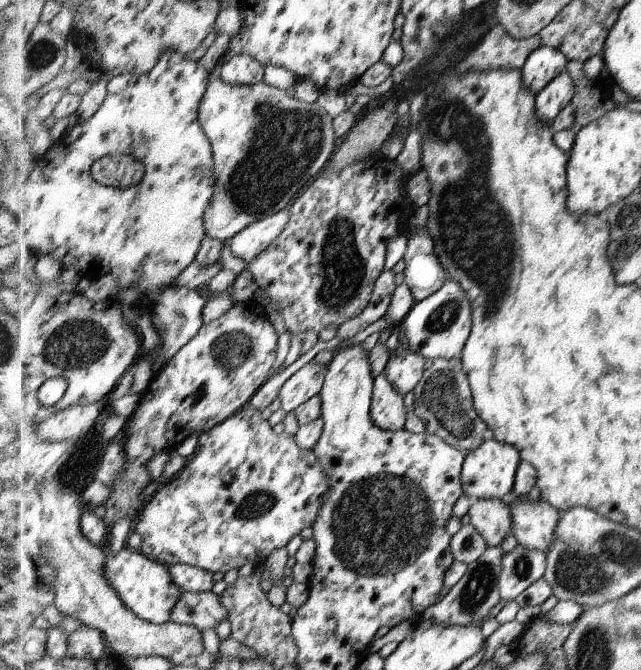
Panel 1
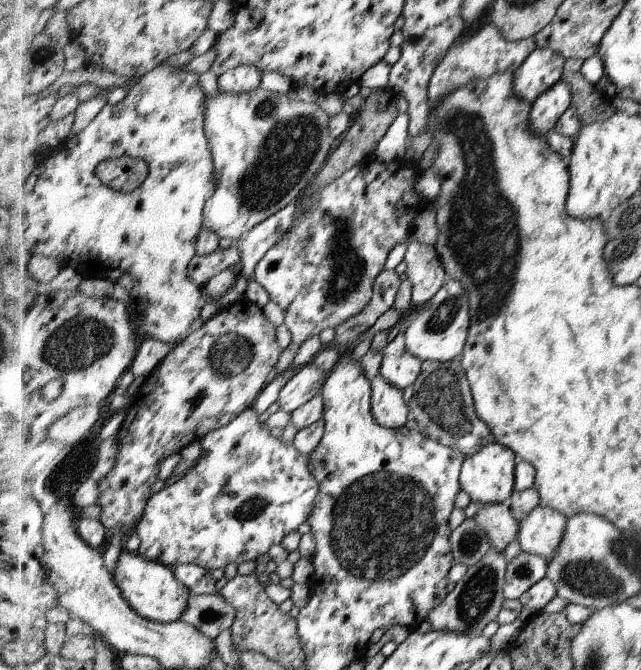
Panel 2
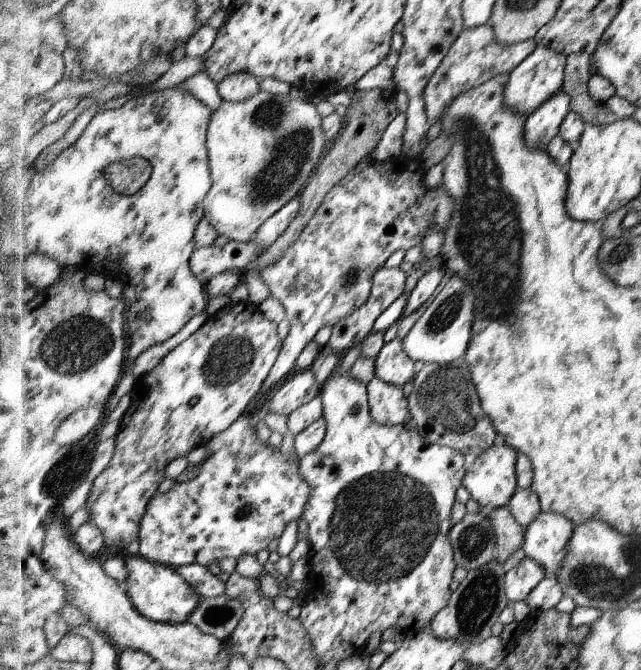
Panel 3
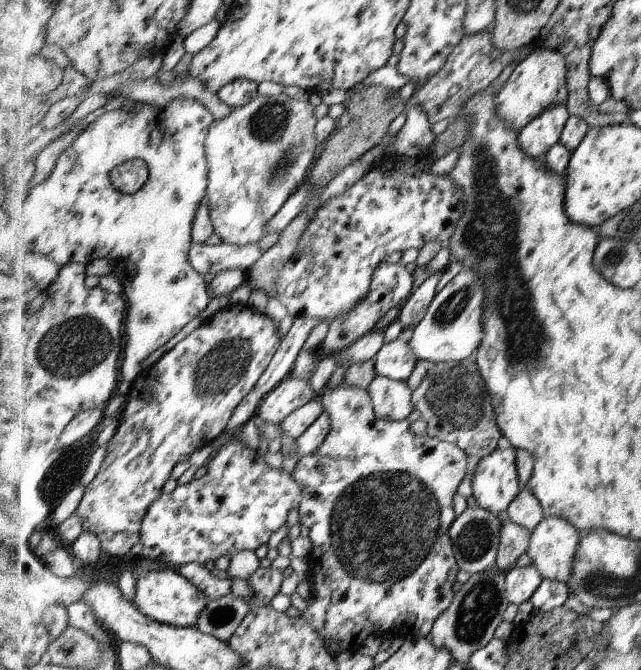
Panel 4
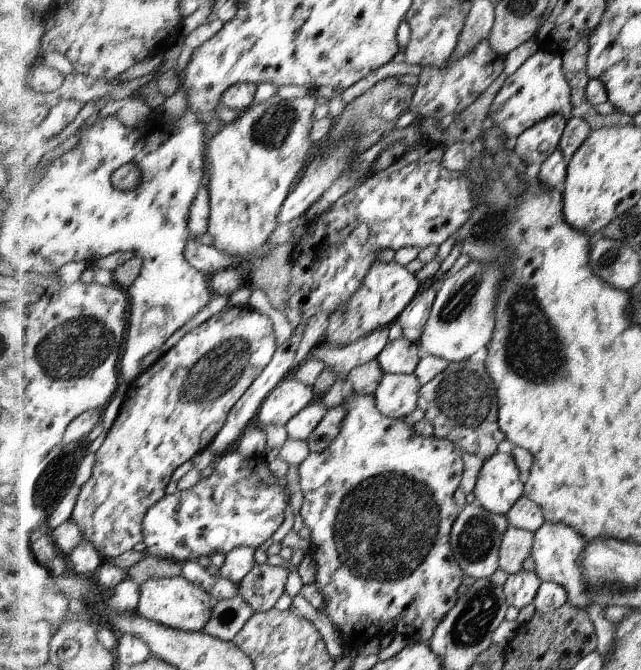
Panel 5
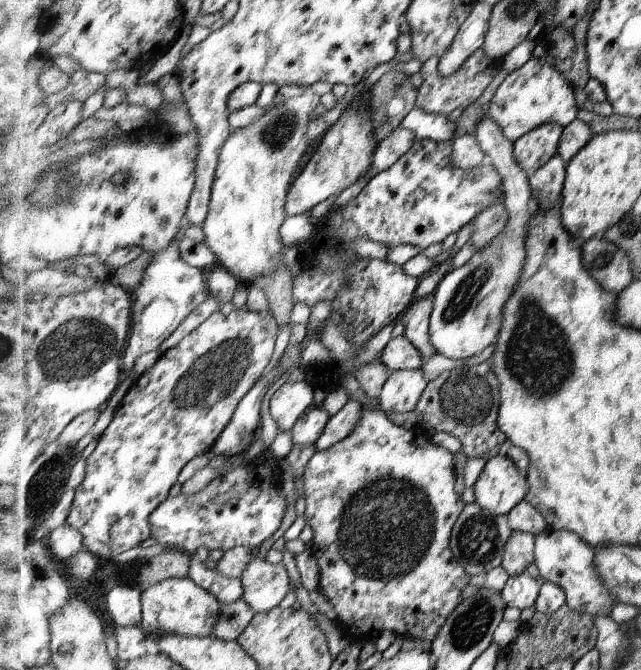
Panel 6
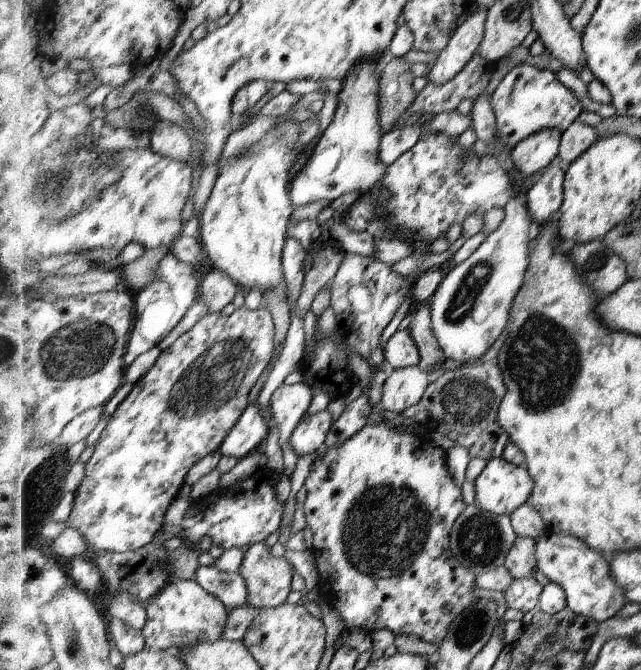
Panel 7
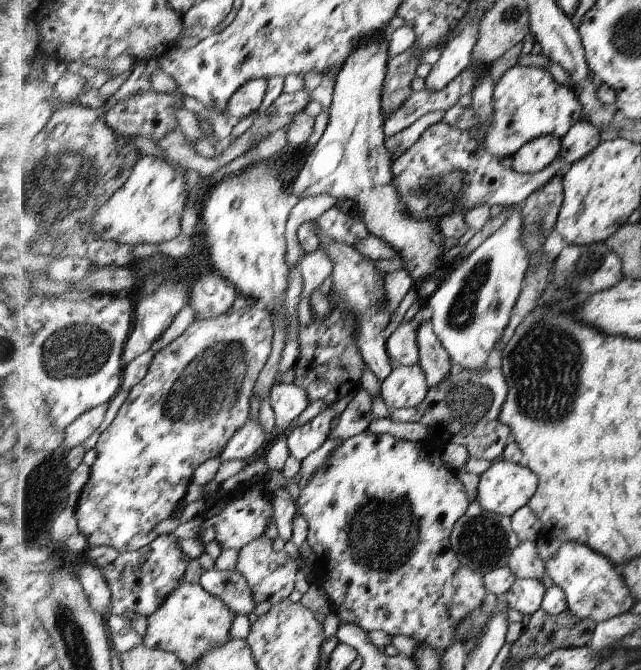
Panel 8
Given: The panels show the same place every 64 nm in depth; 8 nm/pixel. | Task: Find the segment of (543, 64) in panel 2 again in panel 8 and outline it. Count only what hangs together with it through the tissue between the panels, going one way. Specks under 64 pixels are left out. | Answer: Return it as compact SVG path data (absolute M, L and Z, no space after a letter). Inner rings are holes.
M514 65L508 68L493 86L492 122L482 136L485 149L497 158L514 156L519 148L540 136L554 134L564 138L581 118L582 104L576 93L556 83L544 67Z

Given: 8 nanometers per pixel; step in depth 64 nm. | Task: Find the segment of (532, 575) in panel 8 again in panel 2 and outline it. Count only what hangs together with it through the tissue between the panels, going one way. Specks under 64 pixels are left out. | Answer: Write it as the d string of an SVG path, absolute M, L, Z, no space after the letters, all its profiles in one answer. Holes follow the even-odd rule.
M510 498L500 504L485 504L473 518L486 532L493 550L504 552L511 542L518 540L519 522L512 514Z

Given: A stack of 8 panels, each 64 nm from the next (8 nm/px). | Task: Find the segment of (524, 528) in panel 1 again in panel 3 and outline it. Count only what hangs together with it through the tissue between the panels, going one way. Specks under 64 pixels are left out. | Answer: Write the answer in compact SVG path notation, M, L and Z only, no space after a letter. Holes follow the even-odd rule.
M541 512L526 526L522 548L544 568L547 577L555 576L567 554L574 524L559 513Z

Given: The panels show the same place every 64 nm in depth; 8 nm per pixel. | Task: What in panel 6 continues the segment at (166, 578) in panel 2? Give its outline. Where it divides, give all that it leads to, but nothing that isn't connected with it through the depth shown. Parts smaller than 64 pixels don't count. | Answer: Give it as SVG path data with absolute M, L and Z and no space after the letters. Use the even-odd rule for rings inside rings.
M192 577L171 578L149 585L143 591L144 632L156 641L162 633L176 633L190 638L206 638L214 635L214 628L220 622L223 604L219 598Z

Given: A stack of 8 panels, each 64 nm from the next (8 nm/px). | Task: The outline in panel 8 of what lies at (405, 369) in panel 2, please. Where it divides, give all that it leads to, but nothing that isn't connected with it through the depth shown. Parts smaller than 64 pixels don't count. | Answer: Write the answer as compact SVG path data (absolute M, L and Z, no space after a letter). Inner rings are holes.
M423 306L420 314L402 324L386 340L386 348L393 369L403 365L419 364L419 330L423 318L428 318L429 307Z

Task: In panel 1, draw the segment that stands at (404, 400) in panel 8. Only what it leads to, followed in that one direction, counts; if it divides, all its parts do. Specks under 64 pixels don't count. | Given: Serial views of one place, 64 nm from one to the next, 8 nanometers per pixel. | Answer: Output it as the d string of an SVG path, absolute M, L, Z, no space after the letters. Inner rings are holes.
M384 373L376 376L374 398L371 400L371 419L376 425L390 432L399 432L409 417L402 394L388 382Z

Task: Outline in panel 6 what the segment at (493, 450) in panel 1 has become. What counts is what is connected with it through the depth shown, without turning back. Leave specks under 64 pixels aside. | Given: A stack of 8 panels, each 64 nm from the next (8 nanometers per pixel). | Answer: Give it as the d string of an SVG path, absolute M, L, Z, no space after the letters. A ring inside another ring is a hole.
M506 455L487 460L473 487L475 503L492 515L507 515L526 498L530 488Z

